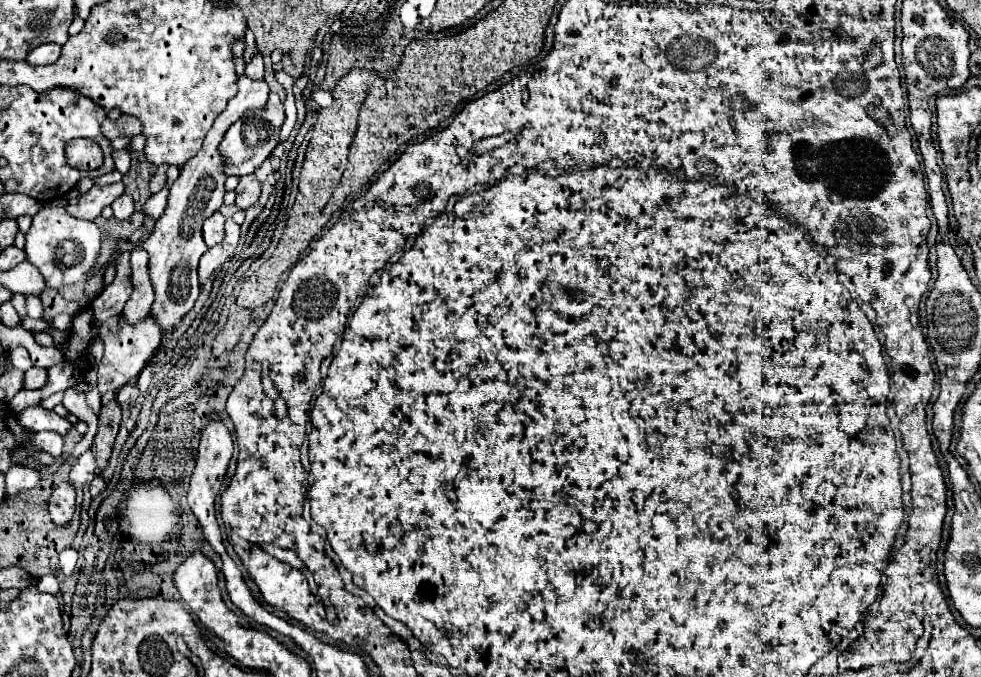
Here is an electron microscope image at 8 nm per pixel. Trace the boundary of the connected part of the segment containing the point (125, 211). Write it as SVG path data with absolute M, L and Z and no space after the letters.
M122 194L122 196L112 204L112 210L114 210L114 218L118 218L118 220L128 220L128 218L134 214L134 200L132 200L128 194Z

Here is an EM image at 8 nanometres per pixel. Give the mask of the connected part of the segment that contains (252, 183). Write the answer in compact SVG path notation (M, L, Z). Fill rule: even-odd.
M254 174L240 178L240 184L236 188L236 206L240 210L248 210L250 206L254 206L260 198L260 182L256 180Z

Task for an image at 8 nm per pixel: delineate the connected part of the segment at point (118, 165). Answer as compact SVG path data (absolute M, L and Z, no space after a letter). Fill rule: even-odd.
M122 149L122 150L114 150L113 159L115 163L115 168L122 174L125 175L130 169L130 152Z

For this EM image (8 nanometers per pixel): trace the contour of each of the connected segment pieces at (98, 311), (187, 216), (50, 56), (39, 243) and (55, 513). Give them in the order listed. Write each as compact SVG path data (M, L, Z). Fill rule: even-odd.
M120 254L116 262L116 278L114 282L102 290L100 298L92 302L94 318L104 322L112 316L118 316L132 294L132 280L130 280L130 254Z
M240 76L238 80L238 94L228 102L226 110L214 120L212 128L208 130L202 150L190 158L178 180L170 186L170 196L168 196L168 206L162 218L156 222L154 232L150 238L142 244L142 248L148 252L150 260L150 280L154 286L154 304L150 316L154 316L156 324L160 326L162 332L168 328L176 326L194 306L198 294L200 294L200 284L198 284L198 260L200 256L208 250L208 246L202 240L202 224L208 216L212 216L220 206L224 198L224 160L218 152L218 144L224 136L224 132L250 108L260 108L268 100L268 84L264 80L252 80L248 76Z
M42 44L38 48L34 48L30 54L28 54L28 62L30 64L54 64L58 58L60 58L60 50L62 46L60 44Z
M66 198L42 202L40 212L34 216L30 230L26 232L26 258L40 270L40 274L46 280L46 286L54 290L60 286L70 286L84 278L92 270L100 252L102 234L98 226L94 222L70 216L66 208Z
M62 482L54 488L52 496L50 496L50 518L56 526L64 526L70 522L72 514L74 514L74 506L76 506L76 494L74 494L74 486L70 482Z

